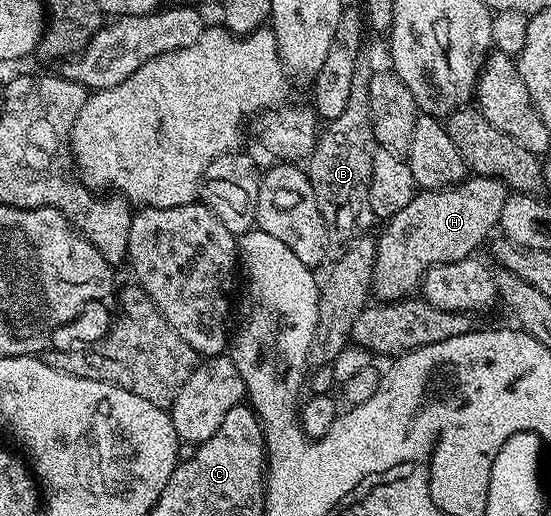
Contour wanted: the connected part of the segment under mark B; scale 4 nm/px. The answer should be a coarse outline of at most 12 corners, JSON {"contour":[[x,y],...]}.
{"contour":[[362,56],[307,173],[330,243],[368,235],[379,149]]}

